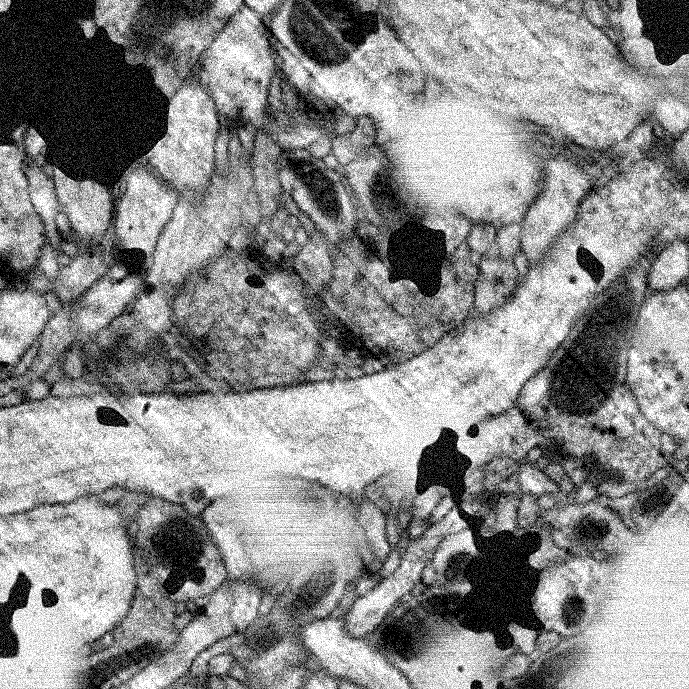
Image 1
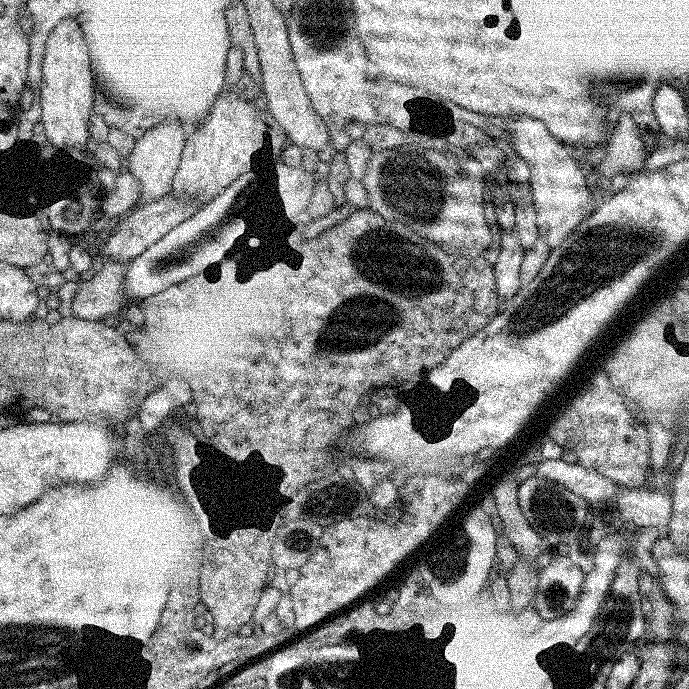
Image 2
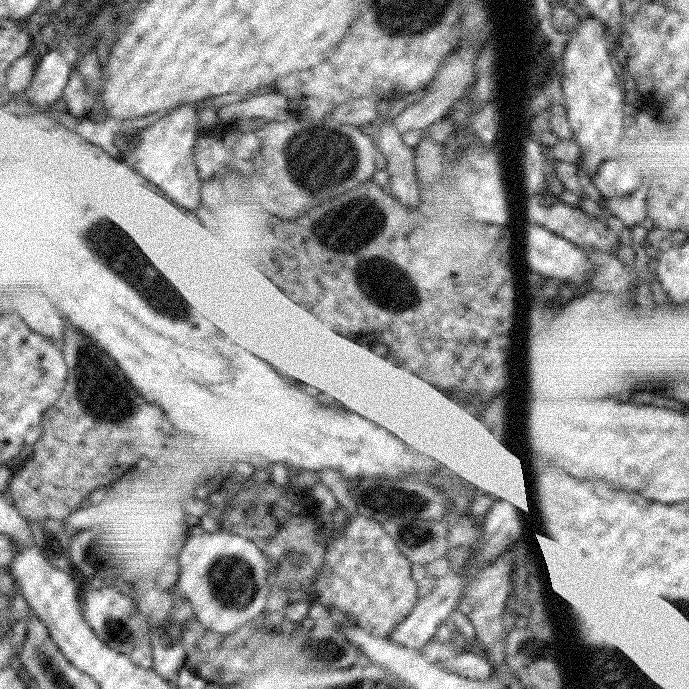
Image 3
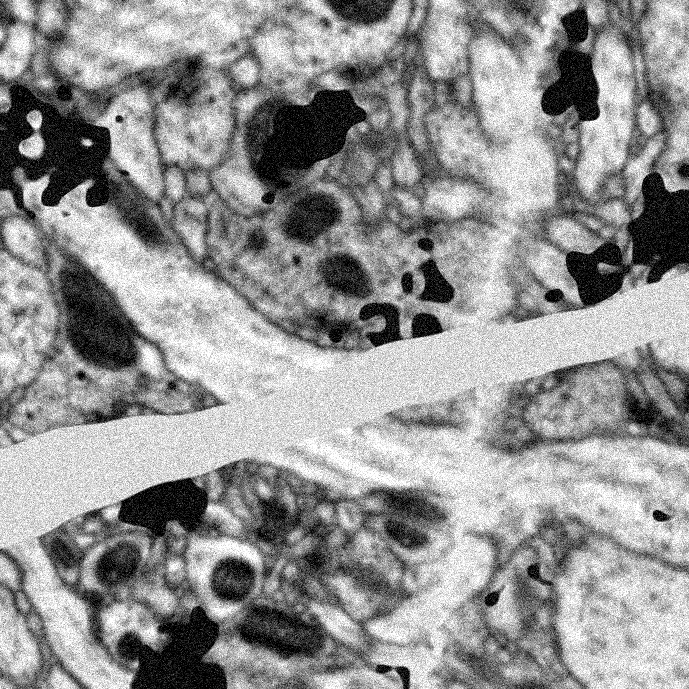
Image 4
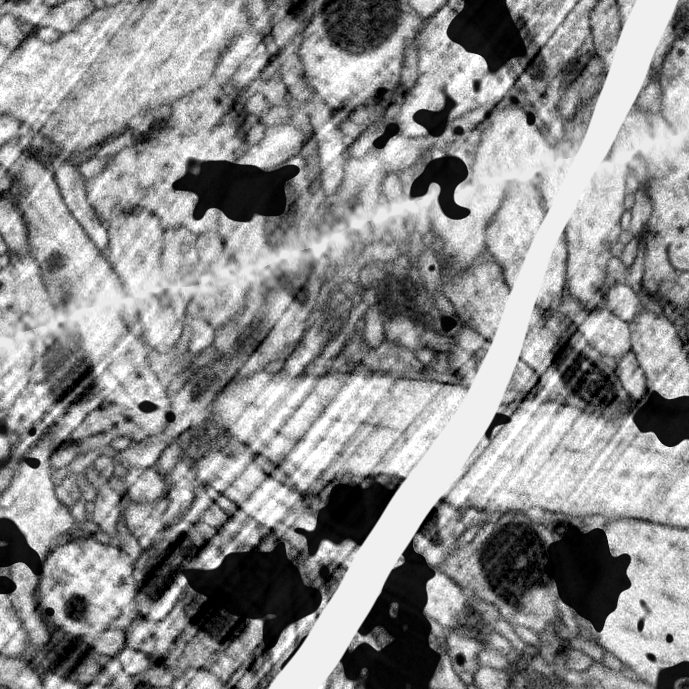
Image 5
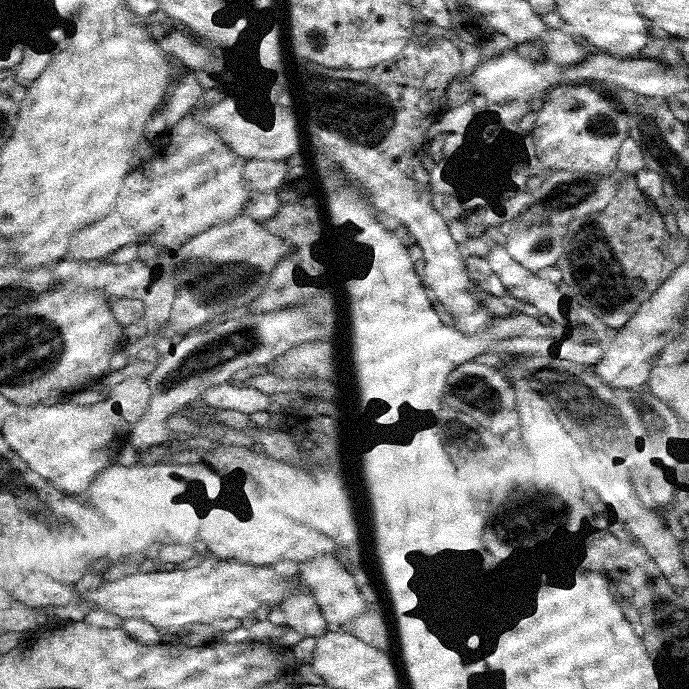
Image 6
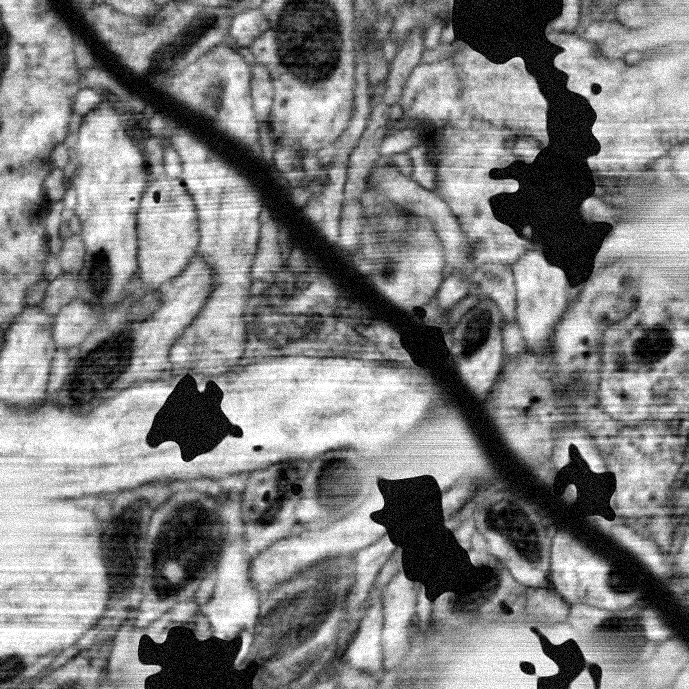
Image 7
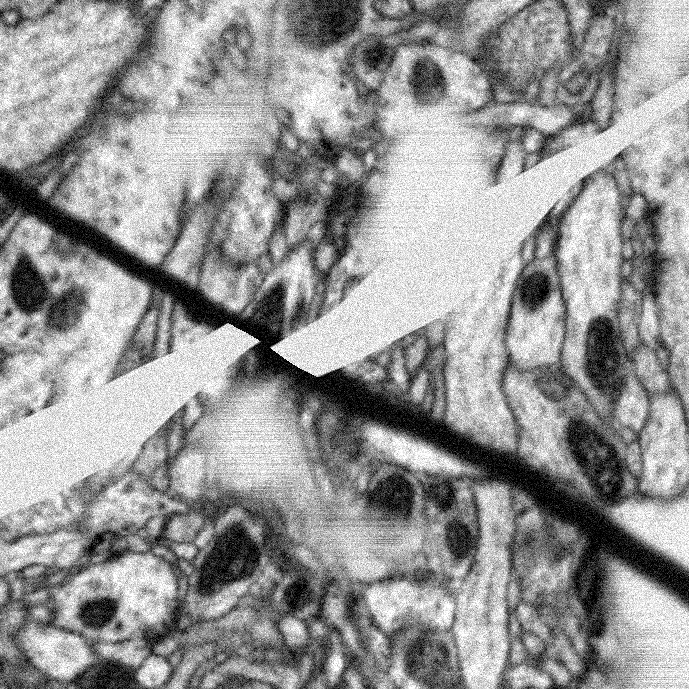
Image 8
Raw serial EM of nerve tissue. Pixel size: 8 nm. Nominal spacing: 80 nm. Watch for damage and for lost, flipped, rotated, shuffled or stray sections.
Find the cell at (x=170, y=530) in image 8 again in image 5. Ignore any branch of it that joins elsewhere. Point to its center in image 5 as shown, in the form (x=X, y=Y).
(x=146, y=522)

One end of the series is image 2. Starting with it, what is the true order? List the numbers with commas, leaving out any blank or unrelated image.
2, 3, 4, 1, 6, 5, 7, 8

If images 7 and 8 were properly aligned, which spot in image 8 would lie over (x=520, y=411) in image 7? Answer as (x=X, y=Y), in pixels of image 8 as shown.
(x=138, y=357)

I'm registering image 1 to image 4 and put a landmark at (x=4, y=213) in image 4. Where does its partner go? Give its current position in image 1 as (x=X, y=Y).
(x=678, y=255)

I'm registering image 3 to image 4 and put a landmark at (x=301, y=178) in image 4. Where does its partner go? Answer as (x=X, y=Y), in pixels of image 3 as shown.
(x=342, y=193)

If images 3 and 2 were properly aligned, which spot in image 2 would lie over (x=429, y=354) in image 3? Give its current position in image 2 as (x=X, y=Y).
(x=317, y=396)

